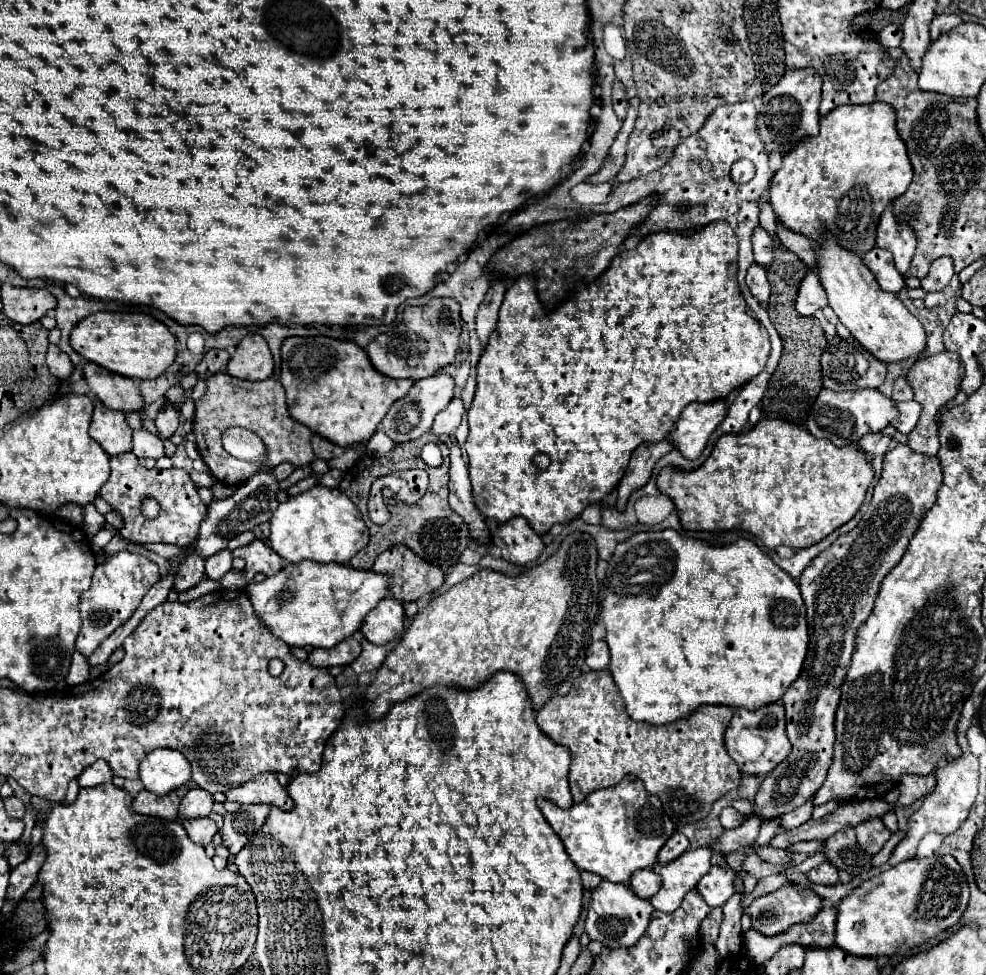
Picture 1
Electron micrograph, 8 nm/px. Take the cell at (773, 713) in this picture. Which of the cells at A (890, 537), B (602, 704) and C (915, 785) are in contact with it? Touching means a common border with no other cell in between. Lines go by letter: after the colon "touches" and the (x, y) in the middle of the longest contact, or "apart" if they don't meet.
A: touches (787, 736)
B: touches (726, 748)
C: apart

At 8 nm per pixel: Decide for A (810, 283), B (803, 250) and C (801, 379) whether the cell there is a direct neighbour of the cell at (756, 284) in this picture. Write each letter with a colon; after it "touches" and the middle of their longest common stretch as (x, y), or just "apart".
A: apart
B: apart
C: touches (769, 285)

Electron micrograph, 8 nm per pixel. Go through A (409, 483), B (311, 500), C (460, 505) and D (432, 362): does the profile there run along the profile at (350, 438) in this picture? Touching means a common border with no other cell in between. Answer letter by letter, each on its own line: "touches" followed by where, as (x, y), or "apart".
A: apart
B: apart
C: apart
D: touches (383, 373)

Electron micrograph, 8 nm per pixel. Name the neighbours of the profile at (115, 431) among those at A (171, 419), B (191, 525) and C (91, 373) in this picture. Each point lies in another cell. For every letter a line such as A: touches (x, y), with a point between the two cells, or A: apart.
A: apart
B: touches (120, 453)
C: touches (108, 406)

